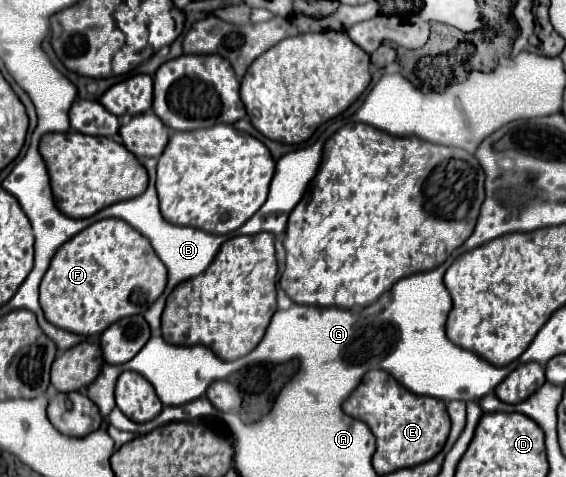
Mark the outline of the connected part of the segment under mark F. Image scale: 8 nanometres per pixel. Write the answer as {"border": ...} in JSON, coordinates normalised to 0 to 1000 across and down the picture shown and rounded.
{"border":[[[180,459],[99,526],[71,593],[71,639],[92,681],[134,702],[173,702],[216,665],[254,656],[290,602],[293,560],[265,505],[216,459]]]}

